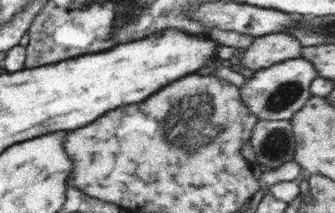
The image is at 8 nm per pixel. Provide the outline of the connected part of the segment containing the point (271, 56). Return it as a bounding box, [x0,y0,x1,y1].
[238,32,302,72]

